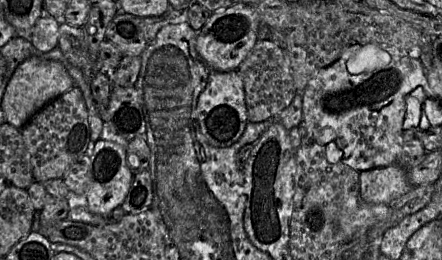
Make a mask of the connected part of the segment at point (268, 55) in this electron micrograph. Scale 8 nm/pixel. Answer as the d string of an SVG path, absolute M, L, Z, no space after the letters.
M270 39L257 40L254 47L239 65L249 122L259 123L273 119L287 108L298 91L295 88L289 56Z

